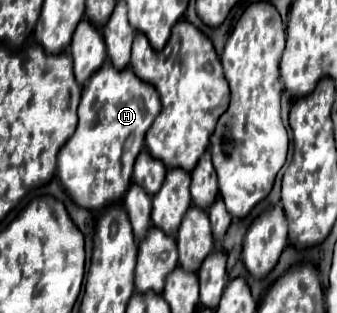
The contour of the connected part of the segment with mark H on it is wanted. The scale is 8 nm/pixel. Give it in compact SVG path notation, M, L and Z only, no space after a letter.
M110 61L82 87L78 127L58 153L58 177L74 203L84 209L102 209L124 199L132 183L132 165L144 147L144 135L160 111L154 85L138 79L130 67L116 69Z

